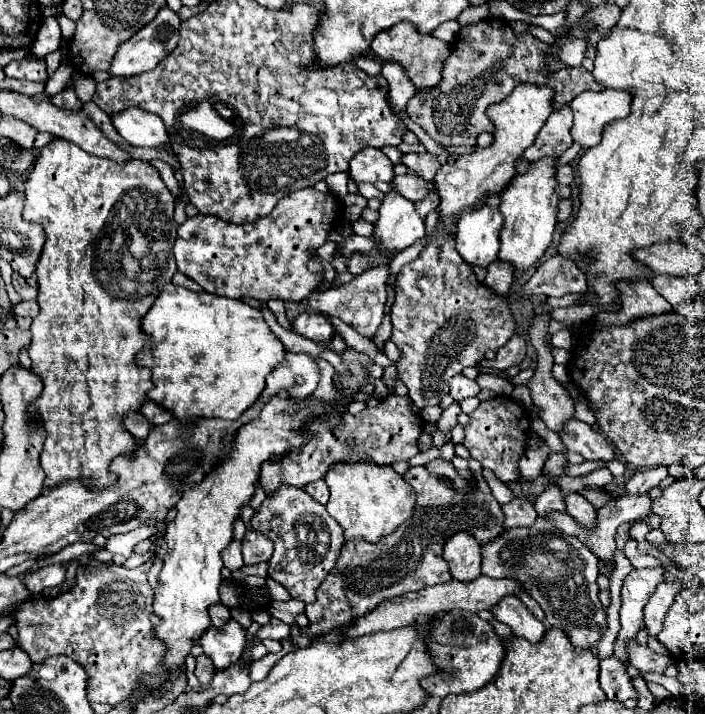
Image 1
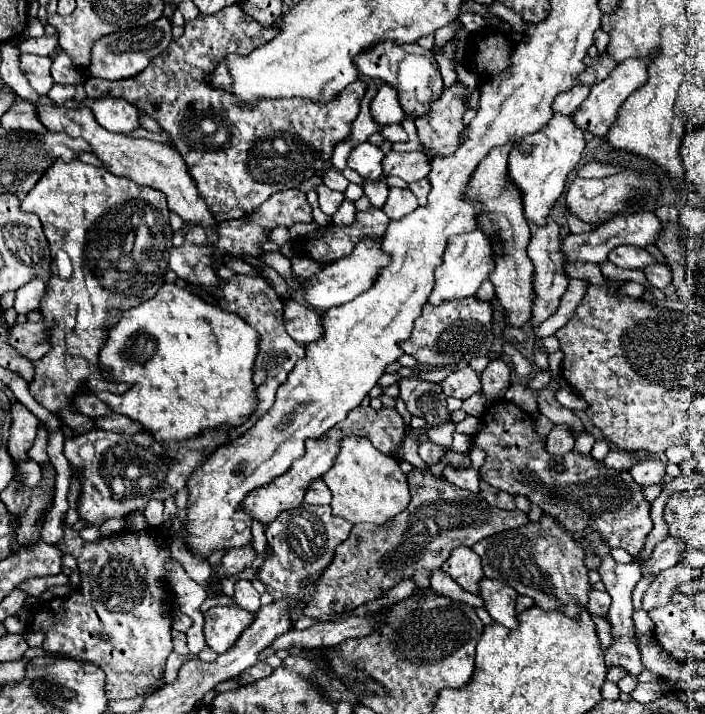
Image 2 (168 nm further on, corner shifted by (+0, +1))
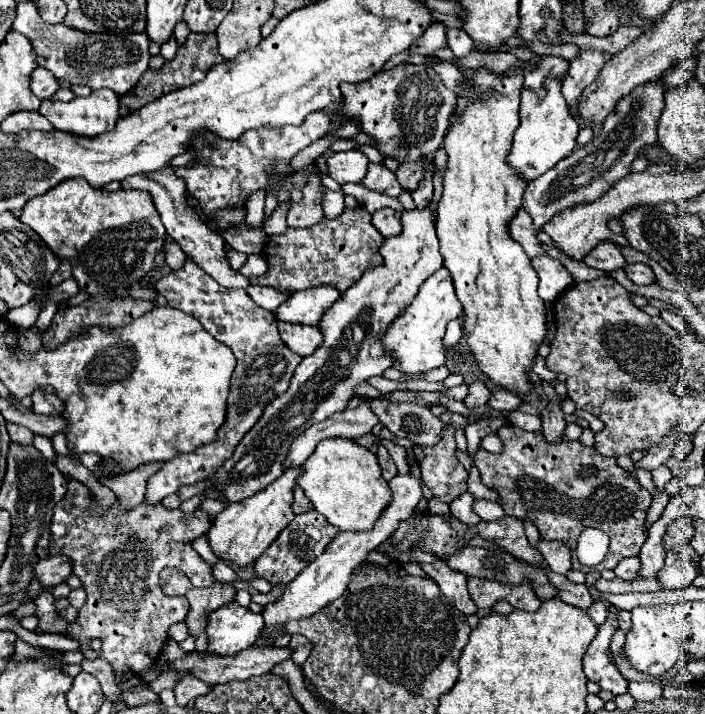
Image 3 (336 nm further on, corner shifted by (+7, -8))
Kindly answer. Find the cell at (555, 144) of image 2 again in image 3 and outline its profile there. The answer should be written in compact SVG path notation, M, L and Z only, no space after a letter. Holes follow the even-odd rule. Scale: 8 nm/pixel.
M546 80L548 94L544 100L538 100L532 90L522 90L520 94L520 126L514 134L514 144L508 154L508 164L522 176L522 180L532 182L544 172L552 170L562 158L570 156L570 152L576 148L576 136L578 136L578 122L572 110L568 110L564 96L560 94L560 80Z

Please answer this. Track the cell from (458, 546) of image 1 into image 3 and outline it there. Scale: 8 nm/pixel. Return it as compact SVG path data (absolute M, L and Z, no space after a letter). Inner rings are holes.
M436 560L432 564L424 564L422 570L438 584L440 592L444 594L444 598L456 606L460 612L464 612L466 616L476 614L478 608L472 602L468 588L466 588L466 580L468 576L462 572L456 572L452 568L448 568L448 564L444 560Z

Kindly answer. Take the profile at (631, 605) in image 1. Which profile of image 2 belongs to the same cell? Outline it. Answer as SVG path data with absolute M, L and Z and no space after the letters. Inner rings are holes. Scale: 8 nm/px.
M667 535L661 543L655 545L653 549L653 555L647 563L643 563L643 573L653 573L657 575L659 571L667 569L667 567L673 567L675 563L679 563L683 557L683 553L689 549L689 545L683 541L683 539L675 539L671 535Z

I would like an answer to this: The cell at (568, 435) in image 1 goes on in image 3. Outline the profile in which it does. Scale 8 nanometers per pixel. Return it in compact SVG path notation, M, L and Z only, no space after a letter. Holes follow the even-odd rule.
M498 390L498 392L492 392L490 400L488 400L488 406L496 408L496 410L502 410L502 412L512 412L516 408L520 408L524 404L524 400L512 392L506 392L506 390Z

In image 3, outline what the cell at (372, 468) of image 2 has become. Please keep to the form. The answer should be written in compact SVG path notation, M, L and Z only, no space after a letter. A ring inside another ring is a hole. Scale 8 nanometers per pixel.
M344 438L322 440L304 462L304 474L298 478L298 484L314 504L314 510L340 530L372 530L380 512L384 512L384 508L392 502L392 492L388 482L382 478L376 454Z

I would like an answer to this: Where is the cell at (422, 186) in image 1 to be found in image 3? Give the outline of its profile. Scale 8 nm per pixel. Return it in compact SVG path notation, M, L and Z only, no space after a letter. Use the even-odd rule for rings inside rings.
M380 208L372 214L372 224L376 226L376 230L388 238L388 236L398 236L402 226L400 226L400 212L392 210L392 208Z

